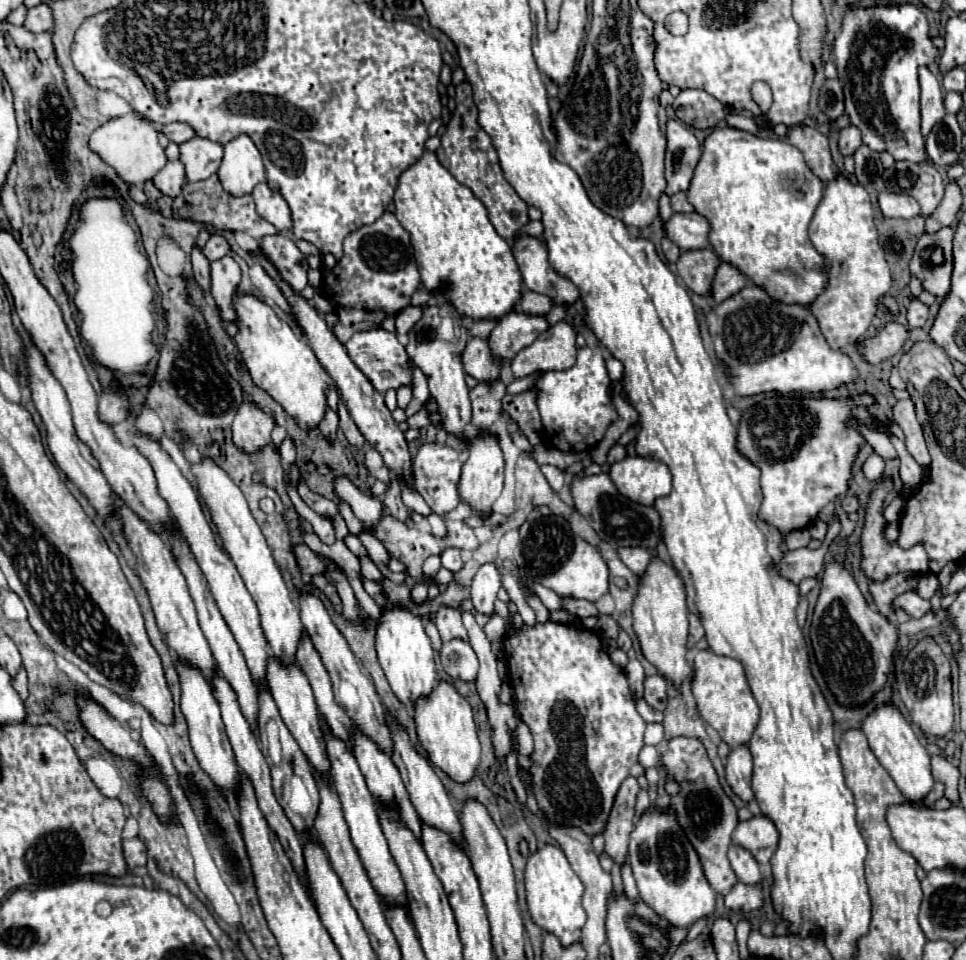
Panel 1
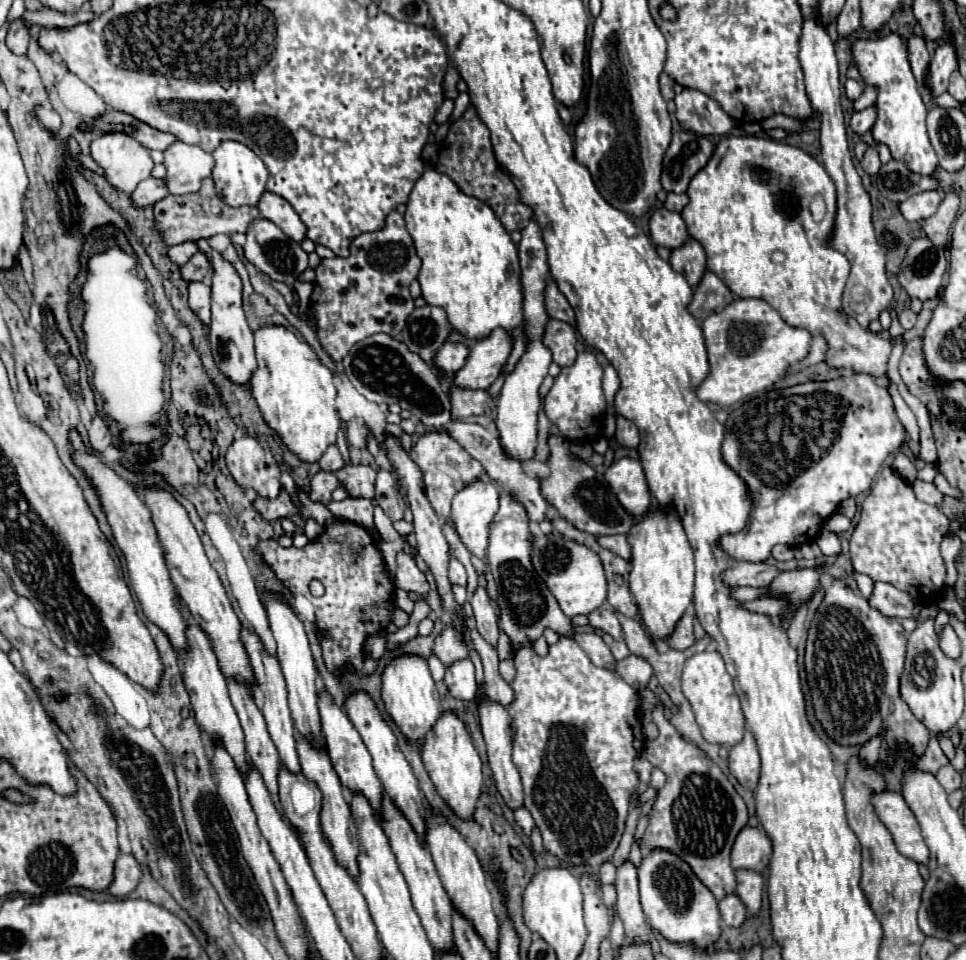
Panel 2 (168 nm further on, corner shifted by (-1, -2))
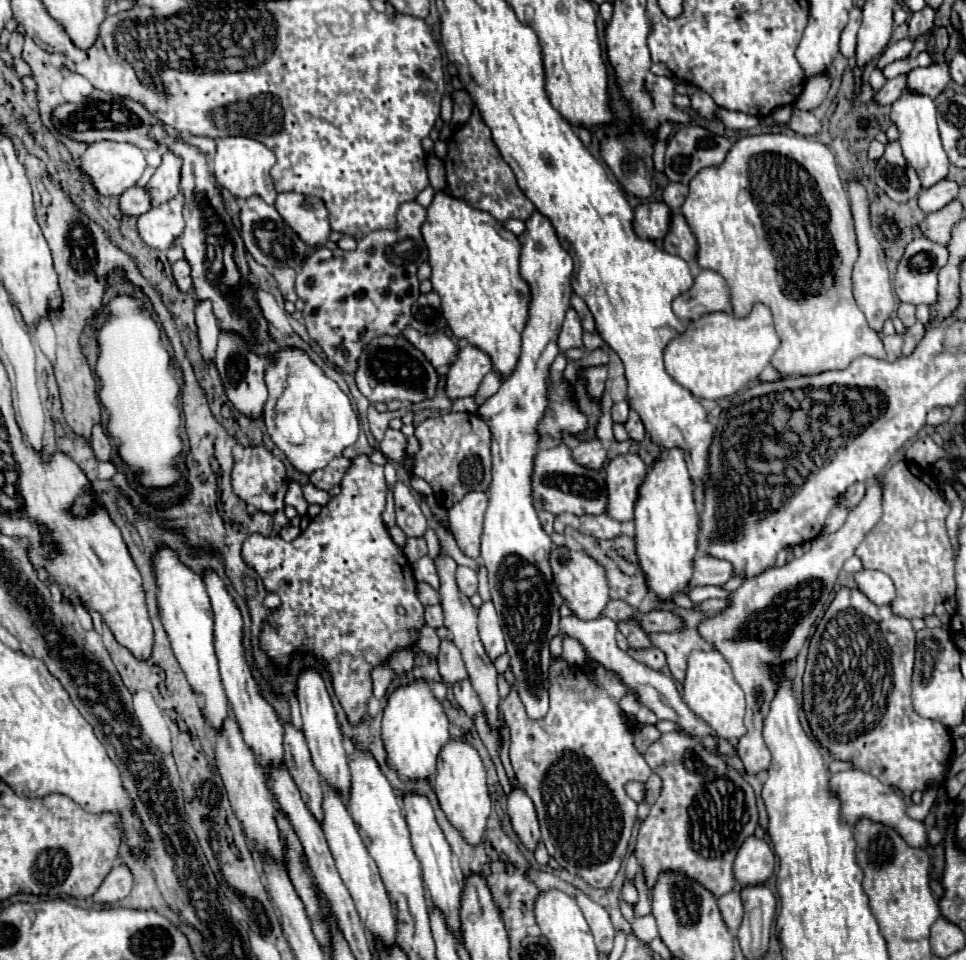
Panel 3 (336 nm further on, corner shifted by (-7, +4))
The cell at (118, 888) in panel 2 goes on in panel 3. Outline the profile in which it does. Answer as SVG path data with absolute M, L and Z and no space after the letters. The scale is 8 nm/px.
M119 862L113 866L113 870L107 874L99 890L93 894L93 900L99 904L113 904L121 898L125 898L133 888L133 874L127 864Z

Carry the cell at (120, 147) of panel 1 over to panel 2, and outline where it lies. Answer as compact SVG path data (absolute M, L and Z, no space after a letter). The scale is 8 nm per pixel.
M105 134L99 136L91 142L91 158L103 168L105 172L105 180L117 188L119 192L131 194L131 190L135 190L135 186L149 178L151 170L153 170L153 160L149 158L149 150L139 146L139 142L135 142L135 138L127 138L127 134Z

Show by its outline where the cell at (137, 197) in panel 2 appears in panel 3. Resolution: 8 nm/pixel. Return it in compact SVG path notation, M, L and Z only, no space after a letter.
M133 186L121 194L121 210L129 216L141 216L151 208L147 186Z

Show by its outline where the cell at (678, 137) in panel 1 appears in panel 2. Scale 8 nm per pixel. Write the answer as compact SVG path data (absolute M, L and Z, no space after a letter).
M687 130L673 134L673 140L663 158L663 188L675 194L685 192L691 178L709 162L713 150L715 146L705 136Z

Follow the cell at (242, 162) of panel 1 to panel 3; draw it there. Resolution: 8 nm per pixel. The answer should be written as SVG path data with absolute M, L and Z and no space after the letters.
M235 136L235 138L217 140L217 154L213 158L213 174L219 182L219 186L229 190L239 200L247 200L249 196L261 196L267 204L275 202L277 190L273 186L271 174L269 174L273 164L275 164L275 154L253 138Z

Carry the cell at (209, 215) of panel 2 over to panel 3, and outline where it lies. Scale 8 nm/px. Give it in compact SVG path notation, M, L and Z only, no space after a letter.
M181 192L173 198L173 200L167 200L165 204L159 204L159 206L153 206L149 212L141 214L139 220L137 220L137 228L139 228L139 234L141 238L155 250L167 250L175 244L177 236L181 236L183 228L185 228L185 222L183 222L183 196Z

